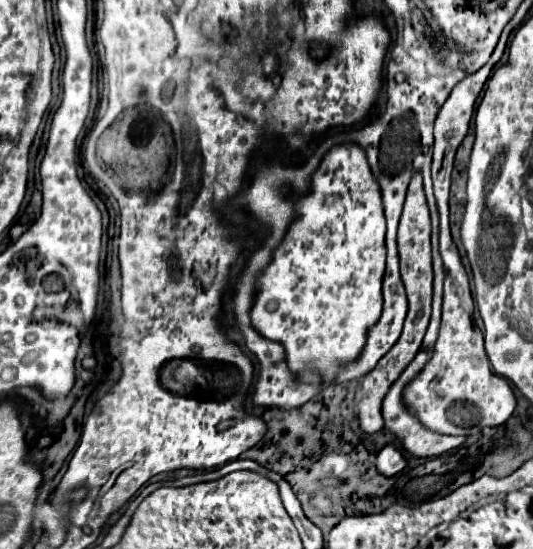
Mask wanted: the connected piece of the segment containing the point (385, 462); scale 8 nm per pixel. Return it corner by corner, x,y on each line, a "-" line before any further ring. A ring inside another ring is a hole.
385,445
377,455
377,471
385,477
397,475
407,467
407,459
395,445

